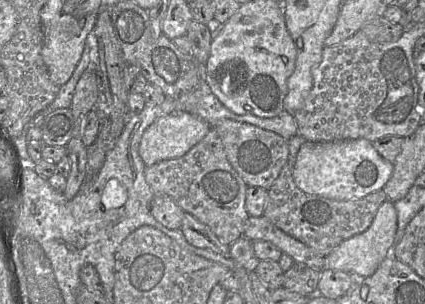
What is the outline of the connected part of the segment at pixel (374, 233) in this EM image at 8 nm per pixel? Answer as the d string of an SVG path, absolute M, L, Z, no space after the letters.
M386 200L379 206L371 225L364 232L344 240L325 257L323 269L346 272L353 276L354 284L360 283L364 278L374 274L386 258L394 242L396 230L397 211L394 202Z

